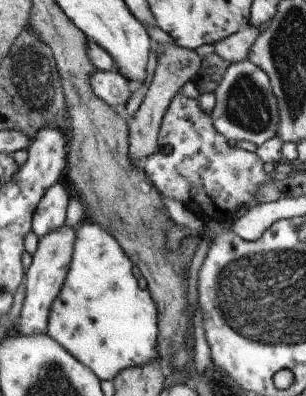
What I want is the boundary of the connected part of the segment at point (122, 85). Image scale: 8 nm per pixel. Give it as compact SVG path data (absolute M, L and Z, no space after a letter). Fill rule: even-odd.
M115 68L93 70L93 74L89 76L89 86L101 102L114 109L123 108L131 92L131 85Z

